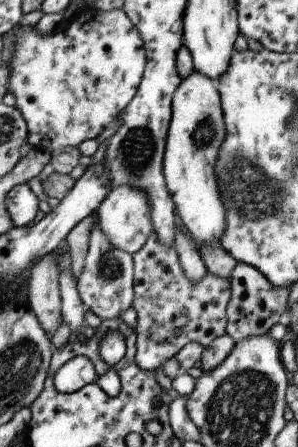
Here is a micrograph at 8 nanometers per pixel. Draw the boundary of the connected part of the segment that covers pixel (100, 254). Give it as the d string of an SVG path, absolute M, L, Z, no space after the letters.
M95 215L95 224L90 234L87 262L78 281L82 301L95 315L102 319L120 317L128 307L132 307L135 298L135 259L133 254L117 248L105 234L99 215Z

